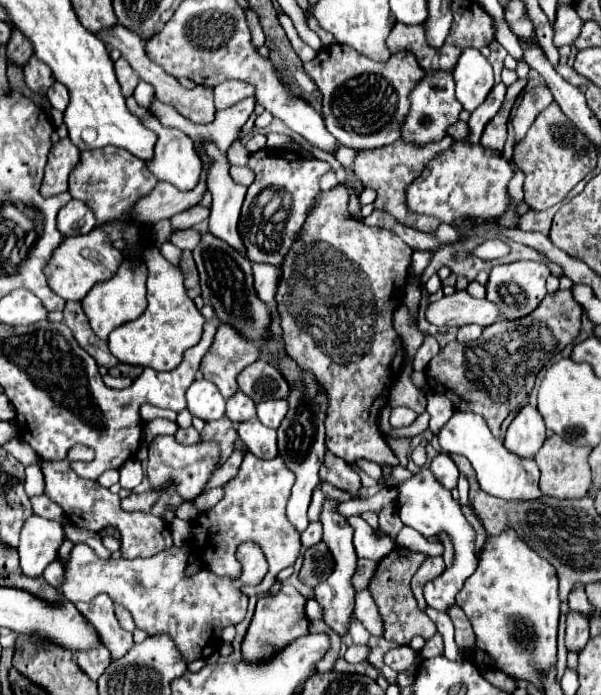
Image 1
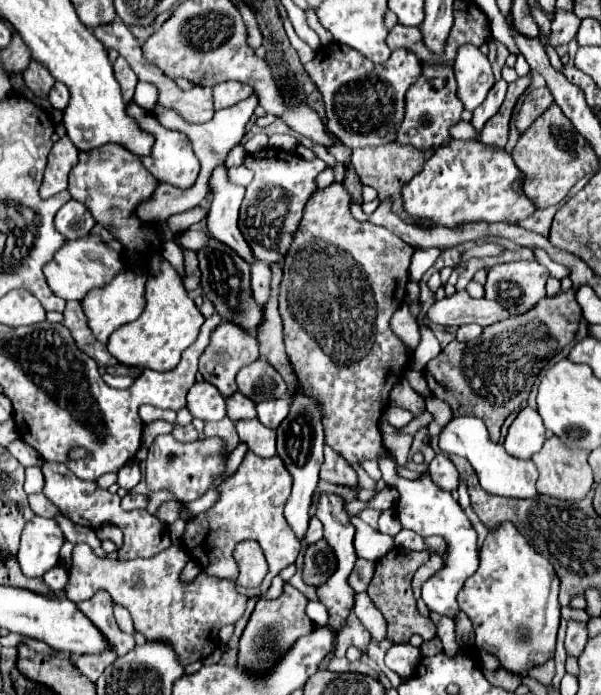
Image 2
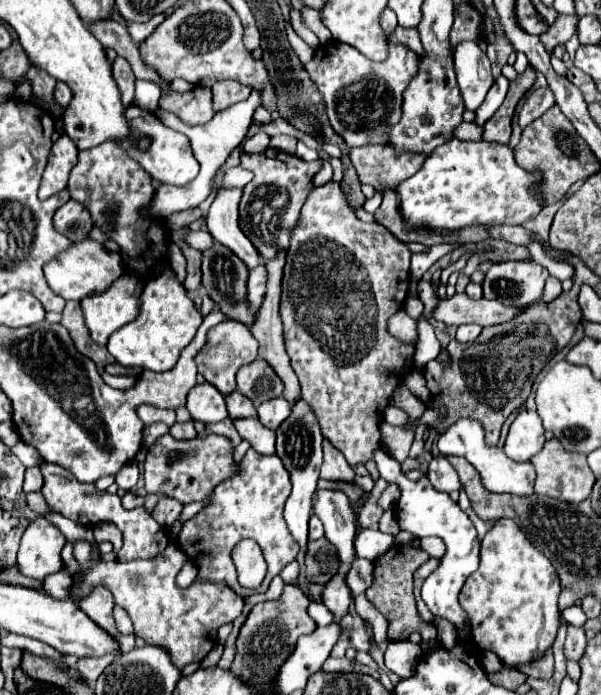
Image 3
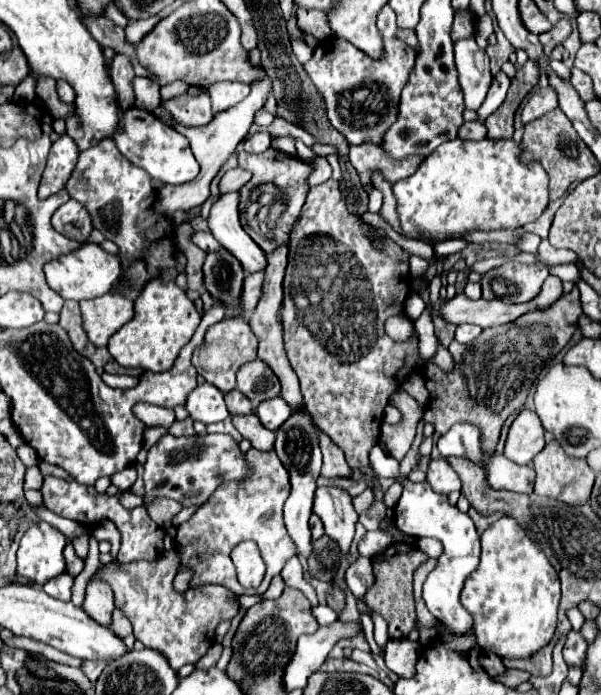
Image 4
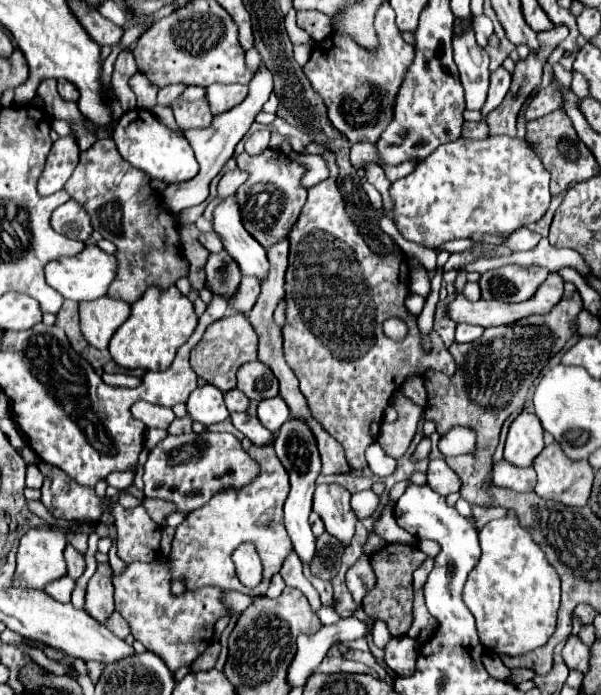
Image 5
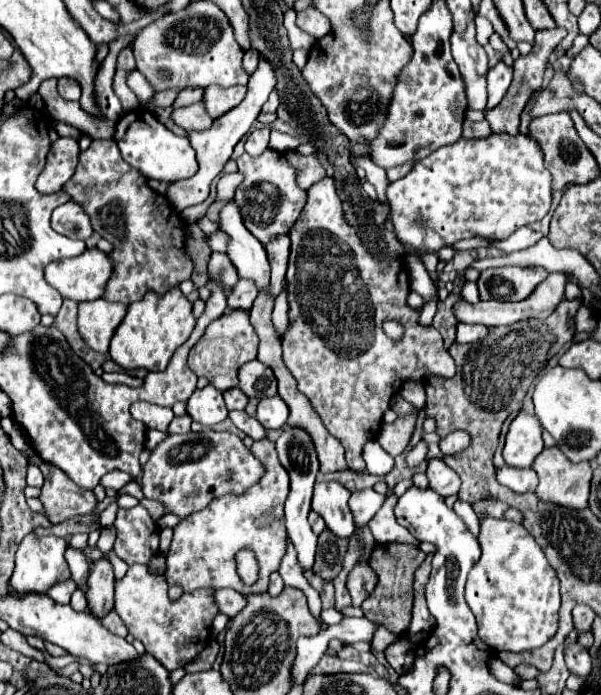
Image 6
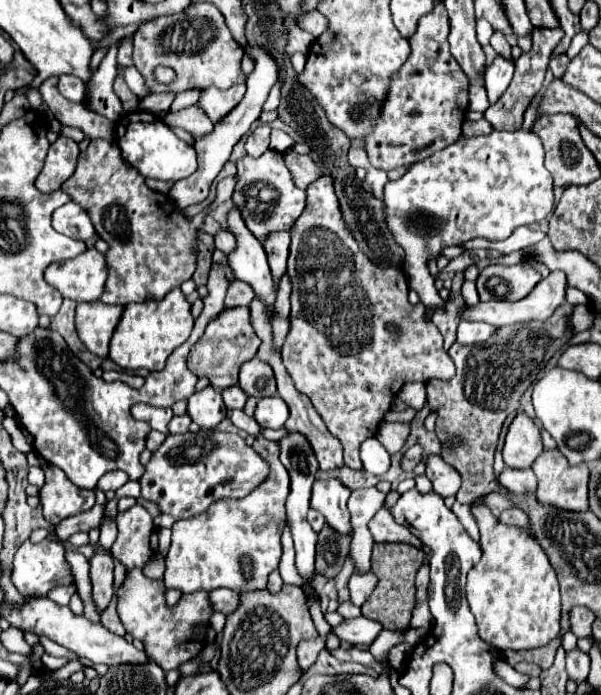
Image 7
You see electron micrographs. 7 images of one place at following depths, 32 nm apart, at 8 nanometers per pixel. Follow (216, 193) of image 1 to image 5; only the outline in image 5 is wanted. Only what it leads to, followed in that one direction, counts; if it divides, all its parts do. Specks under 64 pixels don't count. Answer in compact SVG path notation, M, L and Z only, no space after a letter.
M234 196L222 200L214 210L214 232L224 240L224 248L238 264L242 276L254 276L260 282L266 280L270 268L266 250L246 232Z

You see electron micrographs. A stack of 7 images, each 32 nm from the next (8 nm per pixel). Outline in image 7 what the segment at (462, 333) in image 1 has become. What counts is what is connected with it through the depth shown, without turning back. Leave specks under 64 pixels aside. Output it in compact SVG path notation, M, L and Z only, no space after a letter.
M462 320L460 326L458 326L458 342L460 344L482 344L486 342L488 338L492 338L496 334L498 326L492 326L492 324L486 324L486 322L468 322L468 320Z

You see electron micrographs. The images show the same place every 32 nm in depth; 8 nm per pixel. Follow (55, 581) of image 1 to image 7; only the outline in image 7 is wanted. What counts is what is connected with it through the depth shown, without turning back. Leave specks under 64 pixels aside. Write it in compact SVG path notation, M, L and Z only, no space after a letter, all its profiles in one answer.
M72 586L72 588L54 588L52 592L48 592L48 598L52 602L56 602L58 606L68 606L74 592L76 592L76 586Z

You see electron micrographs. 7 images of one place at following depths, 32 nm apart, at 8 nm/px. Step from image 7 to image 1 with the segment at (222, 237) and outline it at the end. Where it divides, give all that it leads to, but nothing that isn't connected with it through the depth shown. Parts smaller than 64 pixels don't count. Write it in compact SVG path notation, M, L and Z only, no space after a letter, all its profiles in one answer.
M188 228L188 230L178 230L172 234L172 244L176 244L180 250L194 250L202 242L202 234Z

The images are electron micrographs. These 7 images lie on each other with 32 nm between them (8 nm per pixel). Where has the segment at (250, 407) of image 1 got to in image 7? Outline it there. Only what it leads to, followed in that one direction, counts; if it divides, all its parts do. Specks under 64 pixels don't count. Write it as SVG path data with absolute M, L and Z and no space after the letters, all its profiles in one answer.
M230 386L230 388L224 388L222 390L222 398L224 398L226 408L242 408L248 396L242 392L242 388Z

